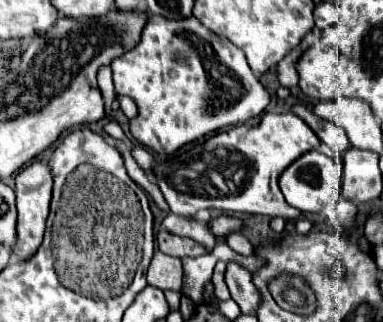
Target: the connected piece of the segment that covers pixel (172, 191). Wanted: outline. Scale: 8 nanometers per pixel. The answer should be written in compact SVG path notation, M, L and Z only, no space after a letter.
M264 113L258 125L236 125L230 131L220 131L206 139L204 143L192 147L190 151L178 151L172 157L164 157L156 163L154 177L156 185L160 187L168 207L174 215L182 215L186 219L194 219L200 209L228 209L230 213L256 213L256 215L270 215L282 219L296 219L300 215L298 209L290 207L278 187L278 177L282 171L292 165L300 155L318 149L320 139L316 139L314 131L294 113Z

